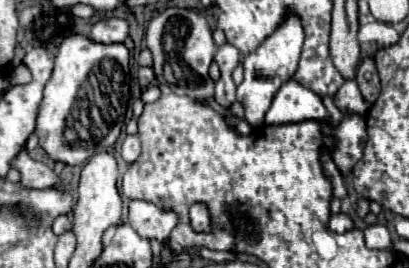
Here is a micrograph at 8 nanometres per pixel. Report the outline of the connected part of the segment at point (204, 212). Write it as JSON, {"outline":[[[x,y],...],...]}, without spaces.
{"outline":[[[198,202],[190,208],[190,224],[192,224],[194,232],[210,232],[212,230],[210,210],[204,202]]]}

